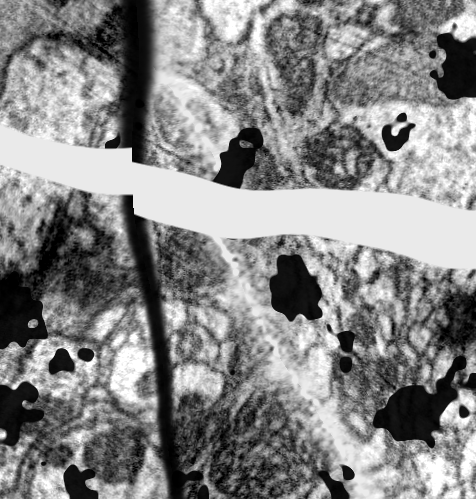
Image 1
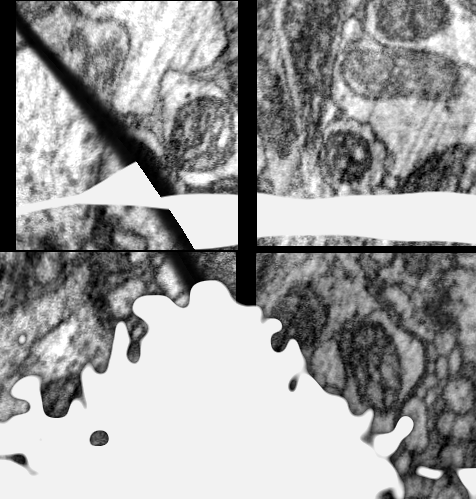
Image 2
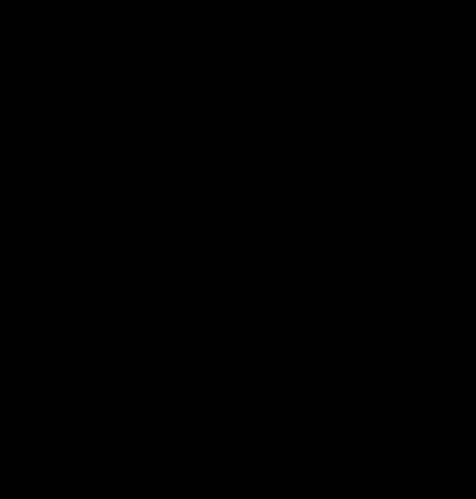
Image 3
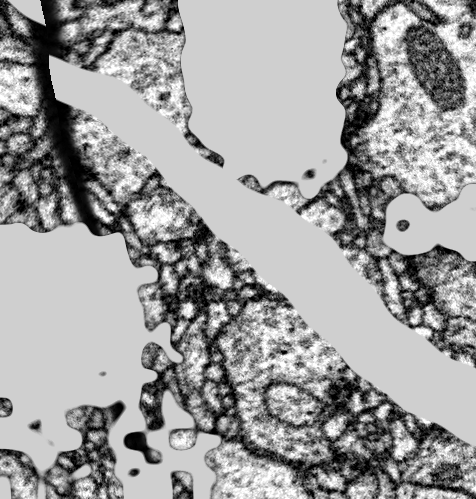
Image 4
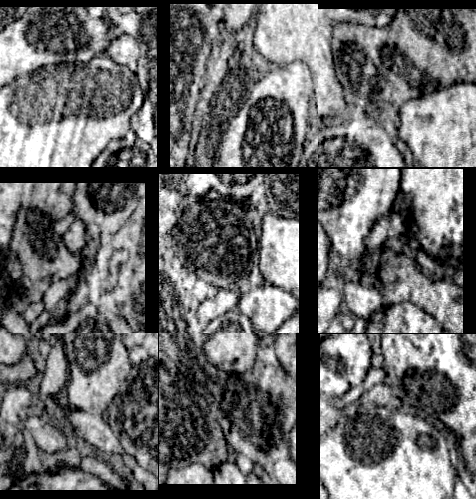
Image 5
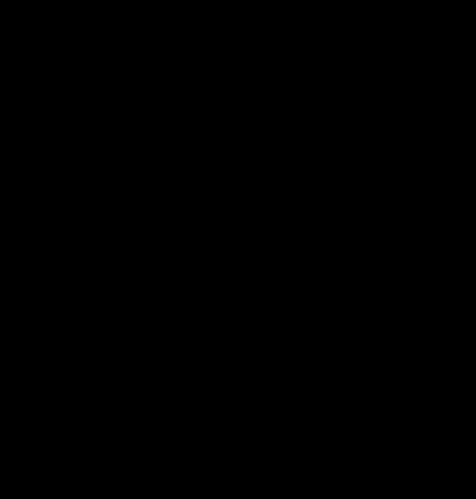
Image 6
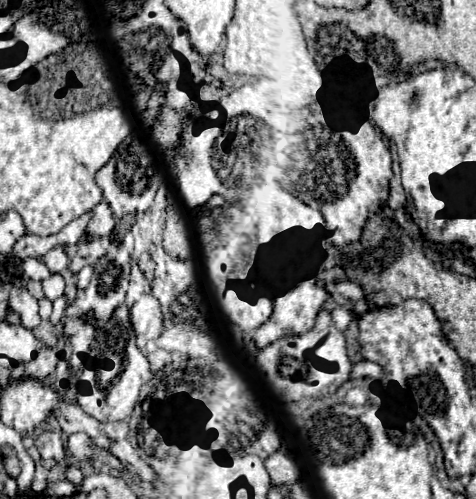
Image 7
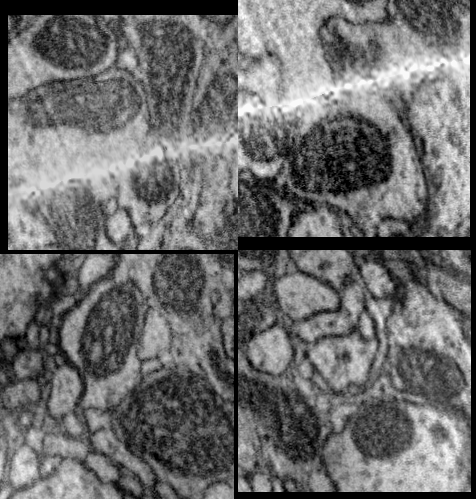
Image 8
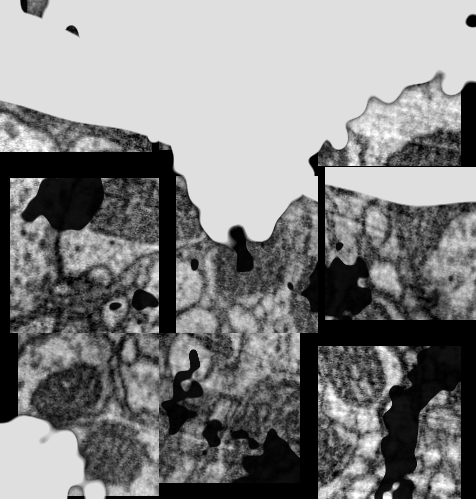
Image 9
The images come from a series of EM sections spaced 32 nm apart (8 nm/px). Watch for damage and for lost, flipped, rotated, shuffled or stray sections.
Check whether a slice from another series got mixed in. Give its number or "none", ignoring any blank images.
4

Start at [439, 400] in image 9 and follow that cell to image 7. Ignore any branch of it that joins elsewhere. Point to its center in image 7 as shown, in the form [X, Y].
[11, 346]

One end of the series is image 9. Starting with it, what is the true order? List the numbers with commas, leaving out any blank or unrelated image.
9, 8, 2, 5, 1, 7

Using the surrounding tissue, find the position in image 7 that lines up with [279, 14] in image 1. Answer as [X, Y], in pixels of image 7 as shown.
[162, 24]

